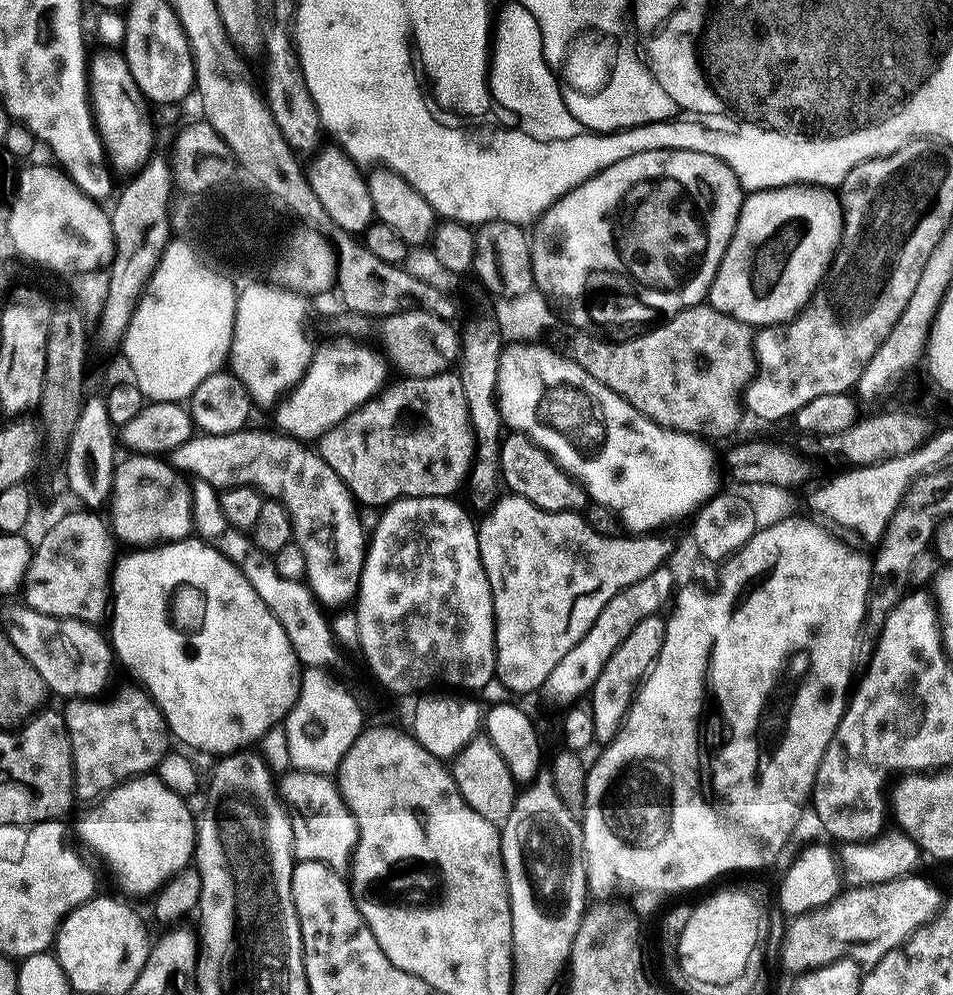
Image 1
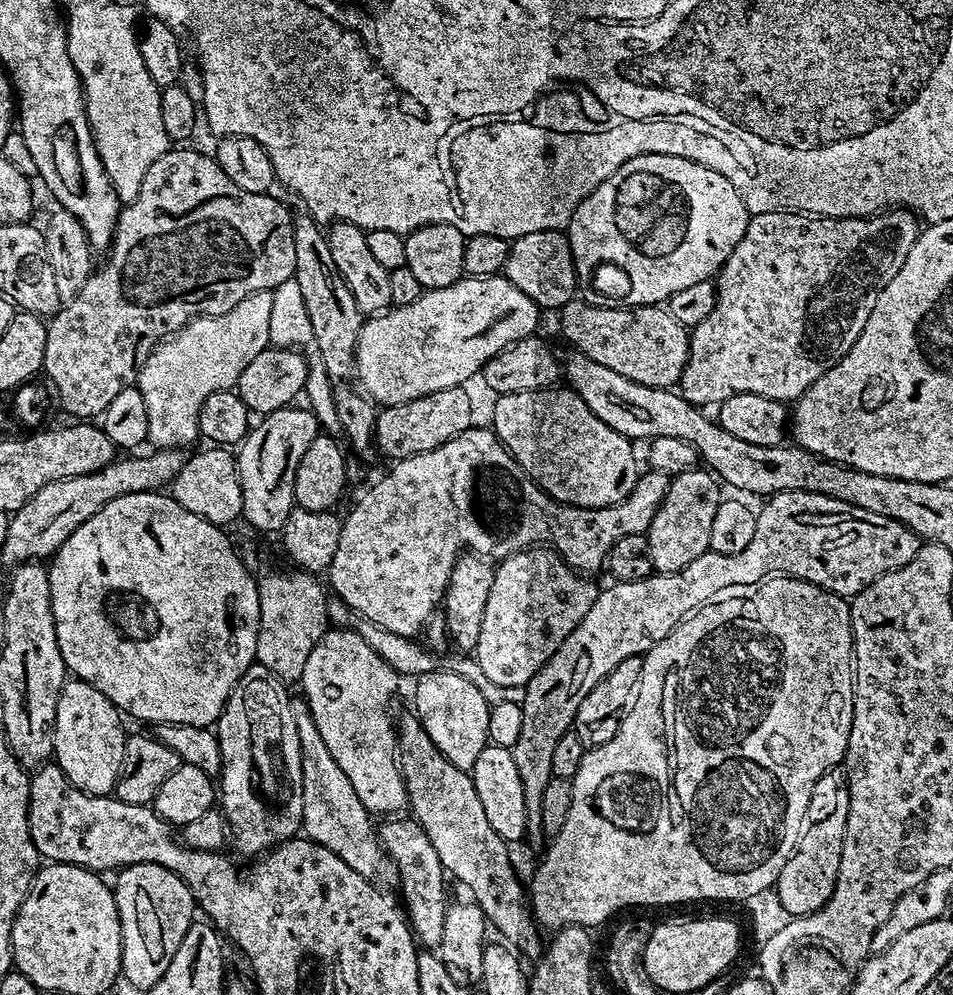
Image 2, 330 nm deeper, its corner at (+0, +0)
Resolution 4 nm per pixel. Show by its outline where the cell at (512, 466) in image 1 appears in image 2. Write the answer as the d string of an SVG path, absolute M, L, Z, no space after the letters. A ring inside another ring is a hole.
M553 386L534 390L533 392L519 392L518 394L497 395L496 405L492 408L490 427L502 442L504 449L526 470L526 474L550 498L559 504L569 504L579 508L605 508L611 504L622 502L634 490L638 467L636 456L632 453L633 441L618 434L578 394L567 386Z

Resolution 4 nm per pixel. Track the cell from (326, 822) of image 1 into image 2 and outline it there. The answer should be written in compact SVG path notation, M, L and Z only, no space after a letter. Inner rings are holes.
M388 818L379 825L378 835L387 859L396 867L400 875L400 896L403 911L412 929L413 936L425 949L434 950L442 942L442 926L448 913L448 904L444 900L444 880L446 873L434 850L434 842L426 838L426 830L417 820L411 818Z

